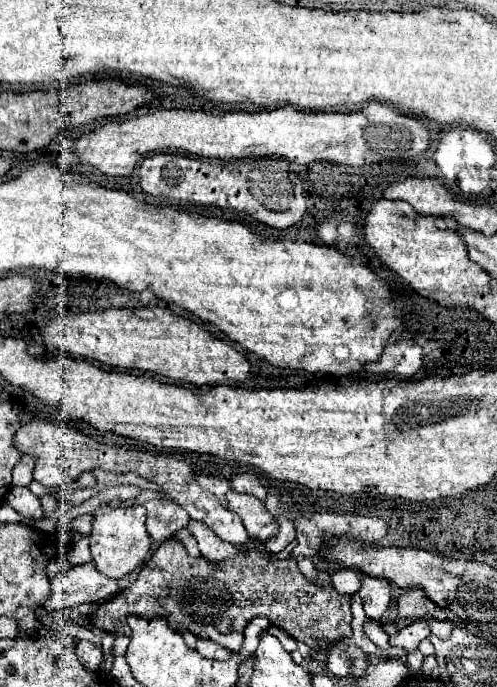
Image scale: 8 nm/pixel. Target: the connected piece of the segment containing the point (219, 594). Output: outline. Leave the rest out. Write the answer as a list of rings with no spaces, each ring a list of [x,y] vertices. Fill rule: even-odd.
[[[166,539],[148,559],[148,563],[142,567],[142,571],[136,577],[136,583],[130,585],[126,591],[120,591],[112,601],[106,601],[90,615],[90,623],[94,623],[94,629],[102,633],[112,635],[124,635],[128,633],[126,615],[136,615],[144,619],[162,617],[168,621],[172,631],[190,631],[198,639],[210,639],[228,651],[240,651],[244,643],[244,629],[246,625],[258,617],[266,615],[272,623],[278,623],[282,631],[286,631],[296,641],[306,643],[312,649],[330,649],[342,639],[352,637],[352,611],[350,611],[350,595],[338,595],[334,587],[320,587],[314,581],[308,581],[298,565],[296,559],[284,559],[284,561],[266,561],[256,549],[252,551],[238,551],[234,557],[228,557],[224,561],[208,561],[202,555],[190,557],[184,543],[180,539]]]

